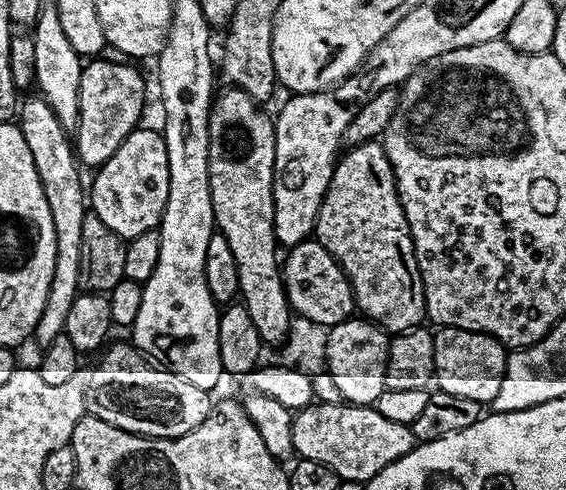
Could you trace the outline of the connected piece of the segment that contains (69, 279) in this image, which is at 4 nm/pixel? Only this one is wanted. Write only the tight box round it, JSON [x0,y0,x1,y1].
[19,95,87,347]

